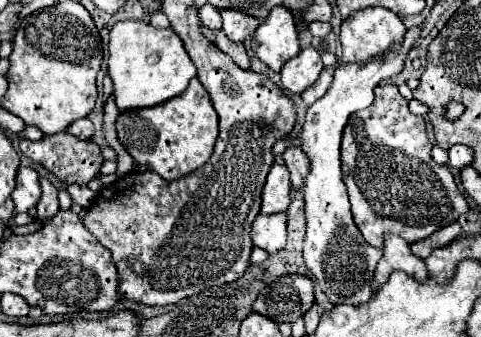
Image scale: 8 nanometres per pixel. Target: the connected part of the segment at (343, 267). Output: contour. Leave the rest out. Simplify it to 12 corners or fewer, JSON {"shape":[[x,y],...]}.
{"shape":[[421,34],[339,64],[307,110],[303,258],[331,304],[367,302],[381,250],[359,236],[341,134]]}

